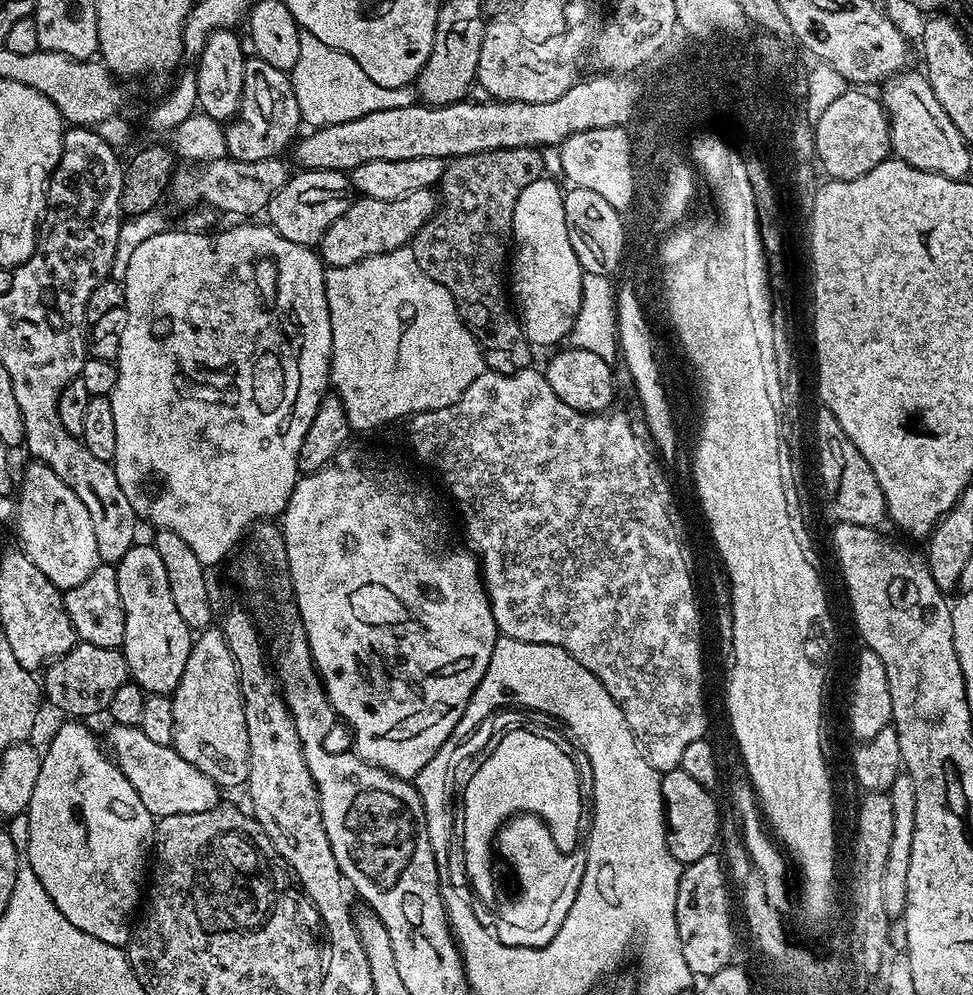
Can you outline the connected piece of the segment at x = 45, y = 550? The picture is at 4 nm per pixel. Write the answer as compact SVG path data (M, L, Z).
M32 462L25 470L24 477L21 480L19 477L18 492L19 488L20 497L16 496L14 500L14 525L20 531L19 547L30 558L30 562L34 562L34 566L38 566L38 570L42 570L42 574L54 582L56 588L67 590L86 582L101 559L98 538L94 538L94 522L90 522L90 510L82 506L82 498L78 498L78 494L74 494L74 490L70 490L70 486L66 486L66 482L62 482L62 478L58 478L50 466L39 462Z

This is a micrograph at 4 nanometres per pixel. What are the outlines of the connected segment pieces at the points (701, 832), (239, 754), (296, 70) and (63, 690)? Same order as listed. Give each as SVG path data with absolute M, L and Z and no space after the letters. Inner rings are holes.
M680 767L661 775L660 793L664 799L668 853L682 866L693 864L698 858L709 855L717 847L721 835L722 812L720 808L716 809L713 793L694 782L694 778L690 778L690 774L686 774L686 770Z
M209 626L193 639L190 658L186 658L186 670L182 670L182 678L178 686L170 694L174 706L174 738L171 747L190 762L190 766L198 766L202 774L206 774L221 789L236 788L248 783L248 763L250 762L250 742L246 734L246 714L238 682L238 670L234 654L230 654L230 646L224 637L223 627Z
M301 31L298 46L298 62L294 62L290 73L294 98L298 98L300 119L308 126L341 124L354 118L360 118L370 112L390 110L391 108L409 108L417 103L418 93L415 87L387 88L378 86L354 58L339 52L334 46L326 46L322 38Z
M83 642L77 643L66 655L51 661L42 672L42 696L68 718L88 718L107 713L118 686L129 683L128 663L120 648L103 648Z

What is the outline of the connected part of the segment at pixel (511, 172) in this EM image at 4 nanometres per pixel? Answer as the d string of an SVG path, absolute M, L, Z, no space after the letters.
M535 147L528 148L495 148L492 152L475 152L469 156L458 156L449 159L444 165L444 173L438 183L438 207L425 224L416 231L416 235L410 241L410 247L420 269L428 275L436 284L440 284L454 298L457 308L460 309L460 319L472 329L477 340L480 341L481 349L485 353L497 352L508 363L507 367L512 370L524 370L529 367L532 360L533 349L528 343L528 337L524 335L524 329L520 327L520 321L513 305L510 303L509 293L506 291L506 265L510 260L510 241L512 240L512 215L514 214L514 202L518 202L518 194L530 186L530 182L541 179L544 168L544 160L539 156Z

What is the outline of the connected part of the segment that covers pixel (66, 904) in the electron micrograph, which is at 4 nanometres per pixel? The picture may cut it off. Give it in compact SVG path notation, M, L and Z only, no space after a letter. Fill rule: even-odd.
M64 723L68 724L62 725L53 734L48 753L45 751L40 761L34 798L30 798L26 813L26 863L32 867L34 874L38 874L38 882L46 886L46 894L50 894L54 906L58 906L68 921L78 926L78 930L115 948L124 948L134 927L131 912L142 904L142 889L154 848L156 820L150 810L142 806L142 798L138 798L134 786L130 786L127 778L120 773L120 767L102 744L100 749L95 734L84 725L87 723Z

